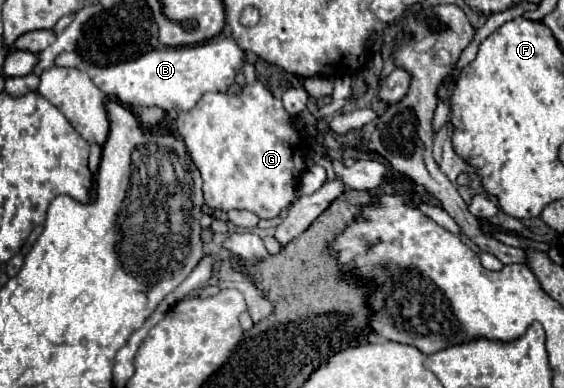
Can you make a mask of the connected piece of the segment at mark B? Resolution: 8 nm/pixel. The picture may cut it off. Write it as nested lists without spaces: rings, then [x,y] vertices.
[[[232,38],[208,40],[196,46],[152,50],[140,58],[116,66],[90,66],[88,76],[108,96],[130,110],[158,106],[164,110],[186,112],[196,106],[206,92],[226,92],[236,72],[244,64],[244,52]]]

